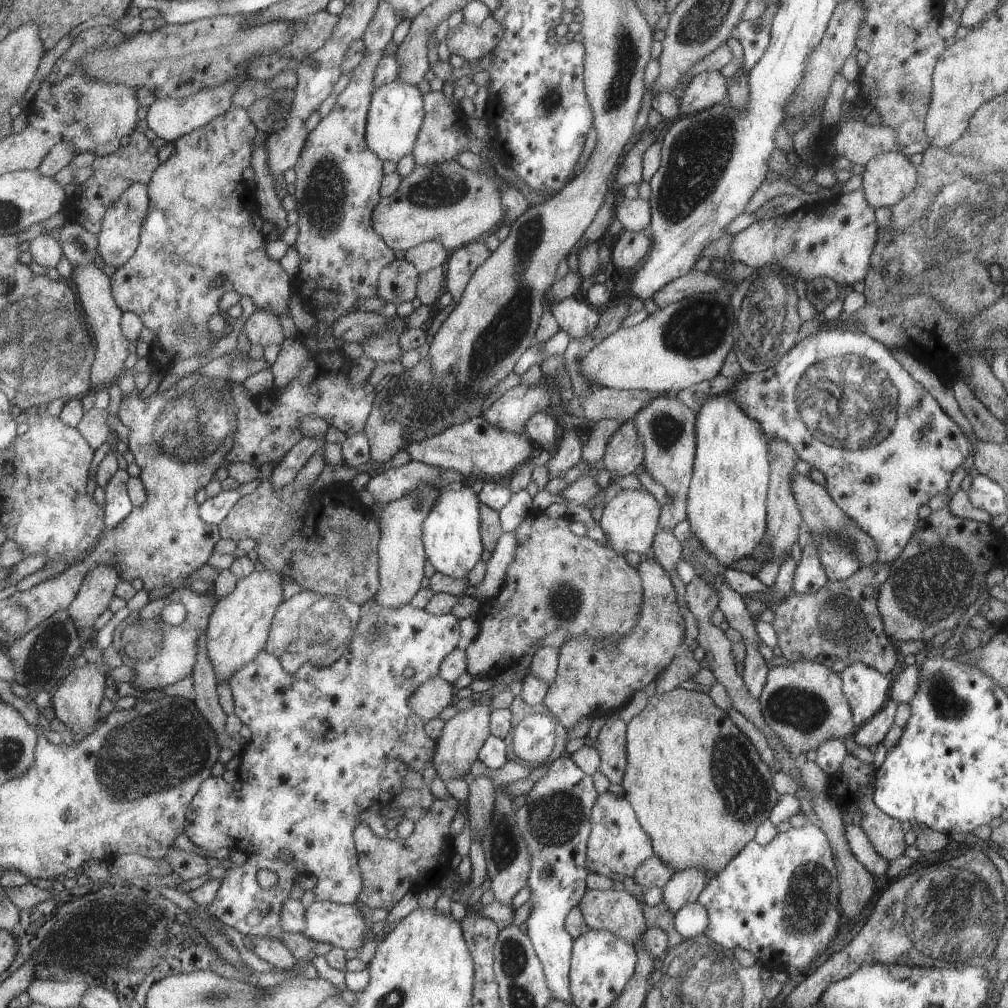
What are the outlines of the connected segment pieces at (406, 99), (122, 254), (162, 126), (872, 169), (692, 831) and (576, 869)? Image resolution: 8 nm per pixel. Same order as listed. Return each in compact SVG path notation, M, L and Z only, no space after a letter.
M400 79L393 80L371 94L370 112L367 114L367 146L381 159L396 163L412 154L419 130L424 122L422 94L418 88Z
M140 183L132 185L110 209L103 218L103 225L97 234L97 251L102 256L105 264L116 268L126 265L135 254L139 246L139 238L142 236L143 222L150 210L150 193L147 186Z
M243 72L238 78L233 79L229 83L217 86L216 88L202 89L196 94L189 96L187 99L156 99L154 103L148 107L146 122L149 128L151 128L157 136L164 138L167 143L174 143L185 134L206 126L213 118L226 113L232 106L234 88L238 88L238 86L248 77L248 74Z
M880 153L864 166L862 190L874 210L884 206L893 207L917 185L916 168L902 153Z
M676 687L667 693L658 693L647 702L645 709L635 716L627 724L627 766L626 776L621 782L624 790L624 797L635 809L639 821L644 826L644 830L652 838L654 846L653 854L660 860L664 861L672 870L683 871L691 867L699 867L705 871L706 880L711 881L718 876L728 863L736 858L736 855L748 844L754 841L756 830L763 822L769 818L769 814L774 808L776 802L779 801L779 793L775 789L774 774L760 758L760 754L756 752L756 748L752 746L752 742L740 732L738 727L734 726L728 718L728 714L724 709L718 708L716 703L710 698L709 694L701 693L700 690L686 690Z
M560 753L548 766L547 774L533 784L524 796L526 802L515 814L520 834L524 836L531 854L531 872L527 878L527 887L532 893L531 913L526 920L526 934L542 961L553 995L571 1004L569 972L575 938L567 930L566 918L588 891L585 881L590 872L587 842L594 828L591 808L598 800L599 792L593 778L580 770L570 754Z

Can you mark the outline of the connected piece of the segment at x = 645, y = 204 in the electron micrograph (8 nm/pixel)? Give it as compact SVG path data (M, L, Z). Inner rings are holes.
M620 196L615 207L615 218L622 223L626 231L640 232L650 226L651 204L648 199L638 196L634 200L628 200Z

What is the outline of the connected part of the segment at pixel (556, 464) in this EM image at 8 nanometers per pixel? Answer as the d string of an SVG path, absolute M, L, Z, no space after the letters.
M570 429L564 430L561 437L560 448L546 464L550 479L562 479L568 470L581 461L582 444L576 433Z

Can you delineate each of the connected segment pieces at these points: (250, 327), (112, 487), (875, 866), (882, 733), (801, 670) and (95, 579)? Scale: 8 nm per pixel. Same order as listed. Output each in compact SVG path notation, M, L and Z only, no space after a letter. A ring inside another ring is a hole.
M258 309L245 320L244 330L251 344L281 344L285 339L279 316L270 309Z
M118 469L110 482L100 491L106 511L106 530L113 529L122 522L134 508L129 494L127 493L127 482L130 476L127 470Z
M854 823L844 824L844 826L844 836L848 843L848 848L864 865L864 868L869 869L873 875L886 874L889 862L874 850L865 830Z
M897 700L888 701L887 705L883 706L883 709L880 709L878 714L875 714L870 721L860 727L860 730L856 731L856 742L866 747L882 742L894 724L894 714L896 714L898 705Z
M801 660L772 667L759 696L762 716L793 756L806 754L828 739L842 739L854 730L853 712L842 694L842 676L816 661Z
M98 565L87 574L82 588L66 610L76 627L93 628L98 616L106 612L120 581L119 571L111 565Z

